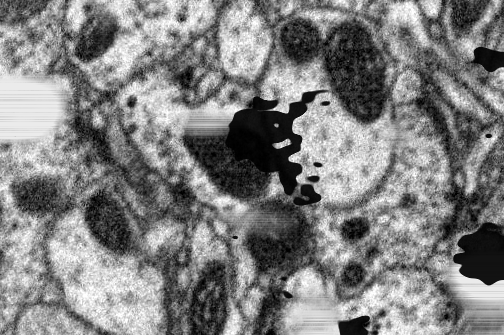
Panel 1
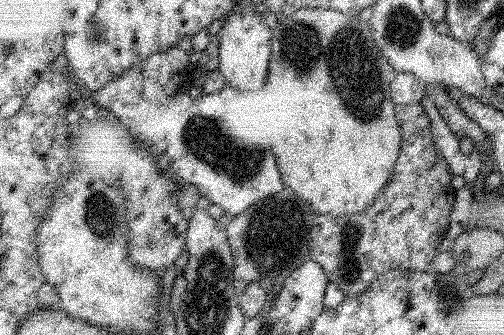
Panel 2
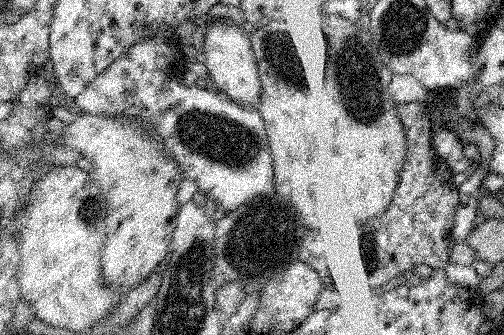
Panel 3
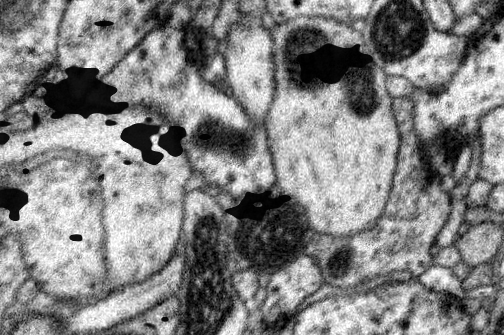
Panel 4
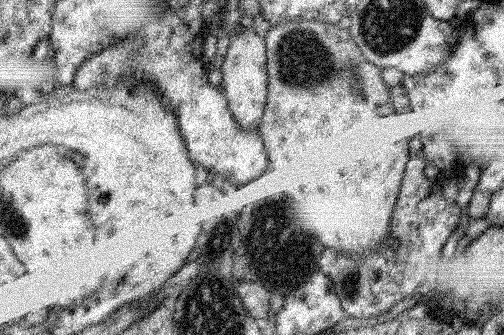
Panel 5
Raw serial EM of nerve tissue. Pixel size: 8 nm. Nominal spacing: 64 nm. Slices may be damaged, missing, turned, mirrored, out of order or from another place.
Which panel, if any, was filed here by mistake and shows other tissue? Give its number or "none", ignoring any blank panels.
none

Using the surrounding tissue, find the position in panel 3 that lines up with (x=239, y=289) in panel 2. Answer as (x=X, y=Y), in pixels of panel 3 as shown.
(x=216, y=293)

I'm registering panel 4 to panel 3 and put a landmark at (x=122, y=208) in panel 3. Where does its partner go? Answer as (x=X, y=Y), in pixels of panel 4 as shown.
(x=125, y=199)

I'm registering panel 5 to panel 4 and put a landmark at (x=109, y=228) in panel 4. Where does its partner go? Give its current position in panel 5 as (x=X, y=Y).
(x=107, y=226)

